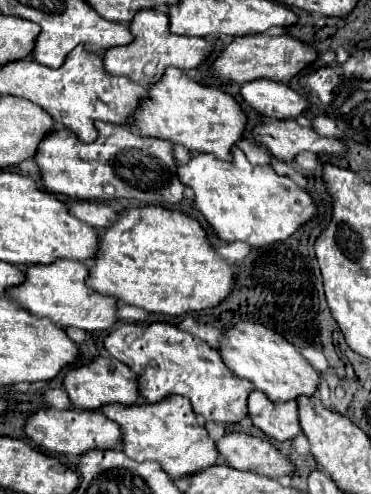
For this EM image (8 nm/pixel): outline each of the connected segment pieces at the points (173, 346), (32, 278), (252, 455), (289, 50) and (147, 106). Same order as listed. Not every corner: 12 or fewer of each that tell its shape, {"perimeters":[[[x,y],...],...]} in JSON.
{"perimeters":[[[122,324],[104,348],[156,404],[206,422],[248,418],[254,386],[174,324]],[[84,262],[28,266],[10,298],[62,328],[106,332],[118,302]],[[232,432],[216,444],[226,464],[268,478],[296,466],[268,440]],[[236,38],[212,72],[288,84],[318,52],[298,38]],[[176,68],[134,116],[140,136],[232,160],[248,122]]]}

